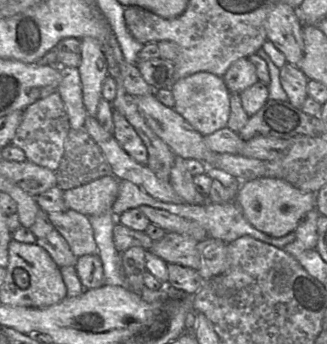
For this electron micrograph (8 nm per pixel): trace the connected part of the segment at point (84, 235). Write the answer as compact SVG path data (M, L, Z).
M74 210L48 214L53 227L66 240L76 258L83 255L98 255L93 228L89 217Z

